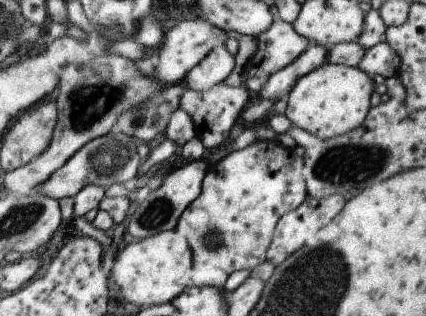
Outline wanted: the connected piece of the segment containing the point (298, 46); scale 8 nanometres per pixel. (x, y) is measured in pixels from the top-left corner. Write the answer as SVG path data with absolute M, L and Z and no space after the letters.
M275 18L268 30L257 38L258 62L251 55L243 69L244 86L252 92L260 92L266 80L279 70L292 64L308 48L310 40L300 36L292 24Z

